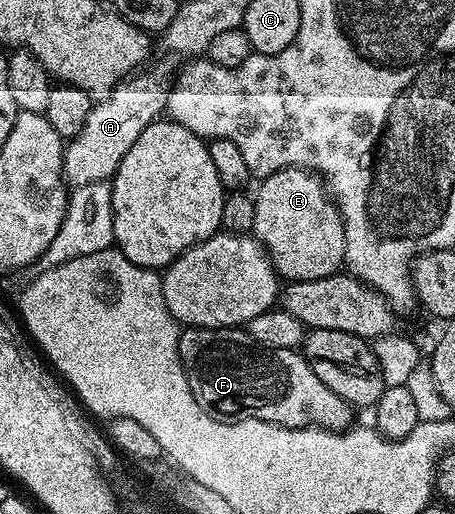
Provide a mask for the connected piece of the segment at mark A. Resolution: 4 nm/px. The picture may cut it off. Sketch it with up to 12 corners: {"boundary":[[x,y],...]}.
{"boundary":[[137,73],[66,142],[66,184],[112,180],[162,118],[166,84]]}

